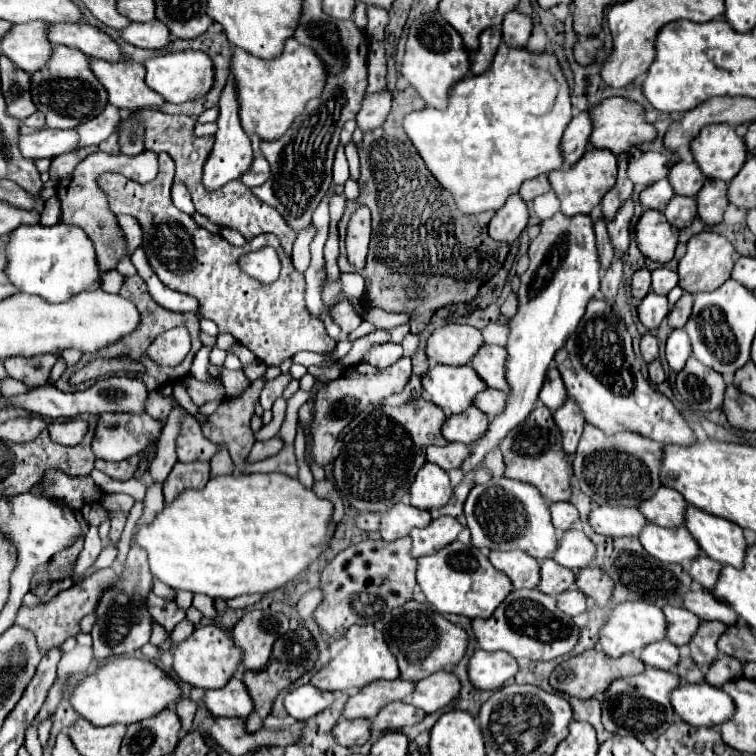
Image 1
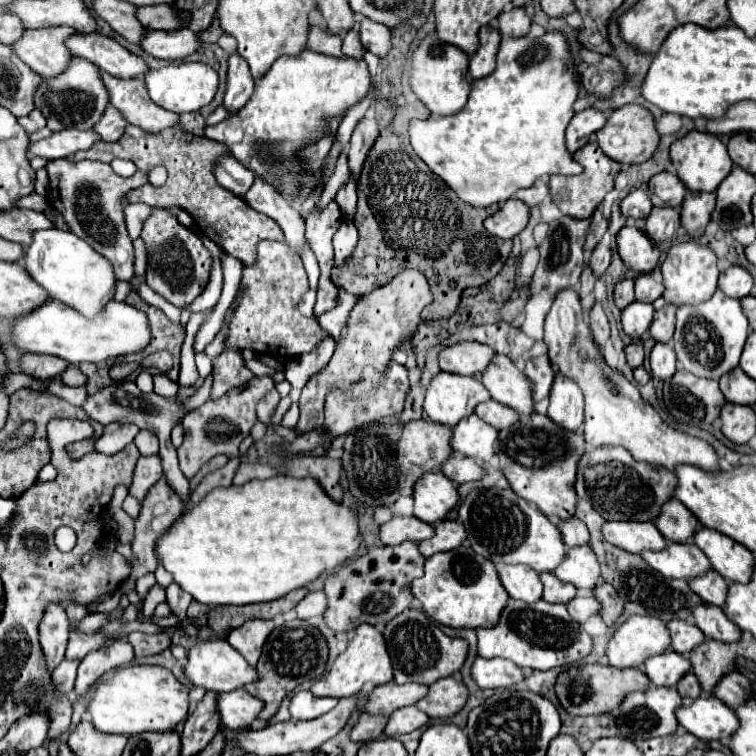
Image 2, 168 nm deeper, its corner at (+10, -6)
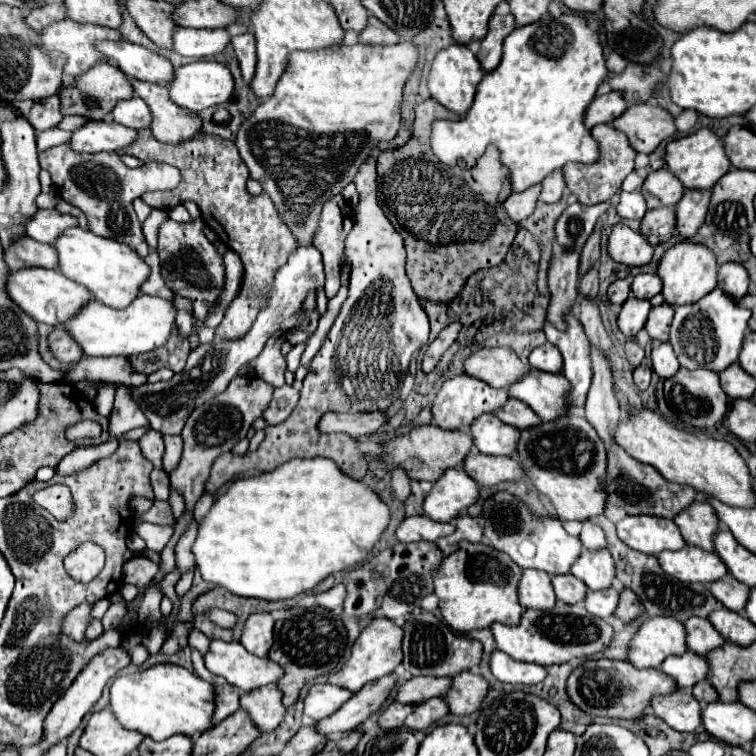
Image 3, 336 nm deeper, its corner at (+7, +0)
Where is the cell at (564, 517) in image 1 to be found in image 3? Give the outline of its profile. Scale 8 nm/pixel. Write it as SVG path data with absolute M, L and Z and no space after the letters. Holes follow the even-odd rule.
M591 520L583 522L583 530L579 534L579 540L589 550L605 548L605 534L603 534L603 530L595 522L591 522Z

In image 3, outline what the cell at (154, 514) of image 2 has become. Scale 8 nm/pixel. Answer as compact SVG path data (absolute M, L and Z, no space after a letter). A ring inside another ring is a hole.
M155 468L151 472L151 488L153 488L153 494L155 494L155 500L167 500L169 498L169 476Z

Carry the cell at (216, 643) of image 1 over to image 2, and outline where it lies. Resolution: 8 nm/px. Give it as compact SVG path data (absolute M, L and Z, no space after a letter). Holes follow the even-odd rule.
M212 638L212 640L200 640L188 650L188 666L186 666L186 676L194 686L202 686L206 690L214 690L218 694L222 692L232 692L238 688L244 688L246 684L258 682L258 672L254 666L246 664L244 656L234 650L226 640Z

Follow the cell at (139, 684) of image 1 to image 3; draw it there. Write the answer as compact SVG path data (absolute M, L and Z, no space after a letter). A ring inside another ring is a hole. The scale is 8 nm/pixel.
M155 664L133 674L117 676L109 692L109 708L127 730L137 730L153 740L167 740L173 734L193 736L211 728L213 686L193 672L175 664Z

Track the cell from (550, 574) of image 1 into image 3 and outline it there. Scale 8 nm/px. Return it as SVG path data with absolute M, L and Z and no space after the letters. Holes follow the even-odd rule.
M573 574L551 576L551 584L553 584L557 600L565 602L565 604L577 604L587 594L587 586L579 578L575 578Z

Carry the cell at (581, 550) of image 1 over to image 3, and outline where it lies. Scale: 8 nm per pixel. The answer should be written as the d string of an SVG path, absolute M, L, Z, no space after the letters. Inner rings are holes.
M605 548L599 552L583 550L579 560L571 566L571 574L583 580L589 590L605 590L615 578L615 564Z

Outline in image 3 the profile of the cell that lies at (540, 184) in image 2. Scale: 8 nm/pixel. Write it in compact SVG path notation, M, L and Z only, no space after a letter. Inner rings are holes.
M555 170L553 174L545 176L541 182L541 202L559 202L565 190L565 180L563 180L563 172Z

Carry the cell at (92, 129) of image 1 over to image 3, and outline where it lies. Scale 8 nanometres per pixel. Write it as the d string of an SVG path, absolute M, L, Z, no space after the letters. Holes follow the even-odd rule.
M137 96L117 102L111 116L117 124L125 124L127 128L135 128L135 130L147 128L151 122L151 112L149 112L147 104Z

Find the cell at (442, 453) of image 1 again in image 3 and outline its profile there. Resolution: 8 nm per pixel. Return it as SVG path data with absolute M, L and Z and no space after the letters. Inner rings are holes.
M471 452L463 460L463 470L481 486L495 486L503 480L519 480L523 478L521 464L509 456L485 456L479 452Z

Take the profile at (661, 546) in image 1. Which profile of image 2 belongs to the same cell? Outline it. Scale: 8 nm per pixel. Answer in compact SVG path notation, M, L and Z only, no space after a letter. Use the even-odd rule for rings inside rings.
M668 542L660 552L646 552L642 558L664 578L678 578L678 580L692 580L702 576L710 570L708 558L696 544L674 544Z

